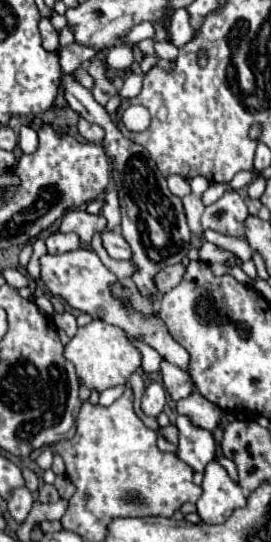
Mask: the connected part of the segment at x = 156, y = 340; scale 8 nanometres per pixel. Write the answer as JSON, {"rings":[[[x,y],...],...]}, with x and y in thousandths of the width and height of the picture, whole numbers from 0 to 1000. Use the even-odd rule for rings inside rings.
{"rings":[[[280,459],[266,467],[229,467],[221,474],[192,474],[185,467],[148,474],[148,511],[170,526],[170,533],[199,544],[199,548],[229,548],[266,570],[288,570],[303,577],[325,577],[339,589],[369,589],[384,596],[428,600],[443,607],[458,607],[472,618],[517,625],[524,633],[568,640],[613,666],[627,666],[635,673],[657,673],[664,681],[694,677],[694,651],[627,622],[627,614],[613,611],[605,596],[590,585],[531,585],[517,577],[472,574],[450,555],[421,552],[406,541],[406,526],[428,522],[428,507],[406,504],[376,482],[362,478],[362,470],[332,459]]]}

